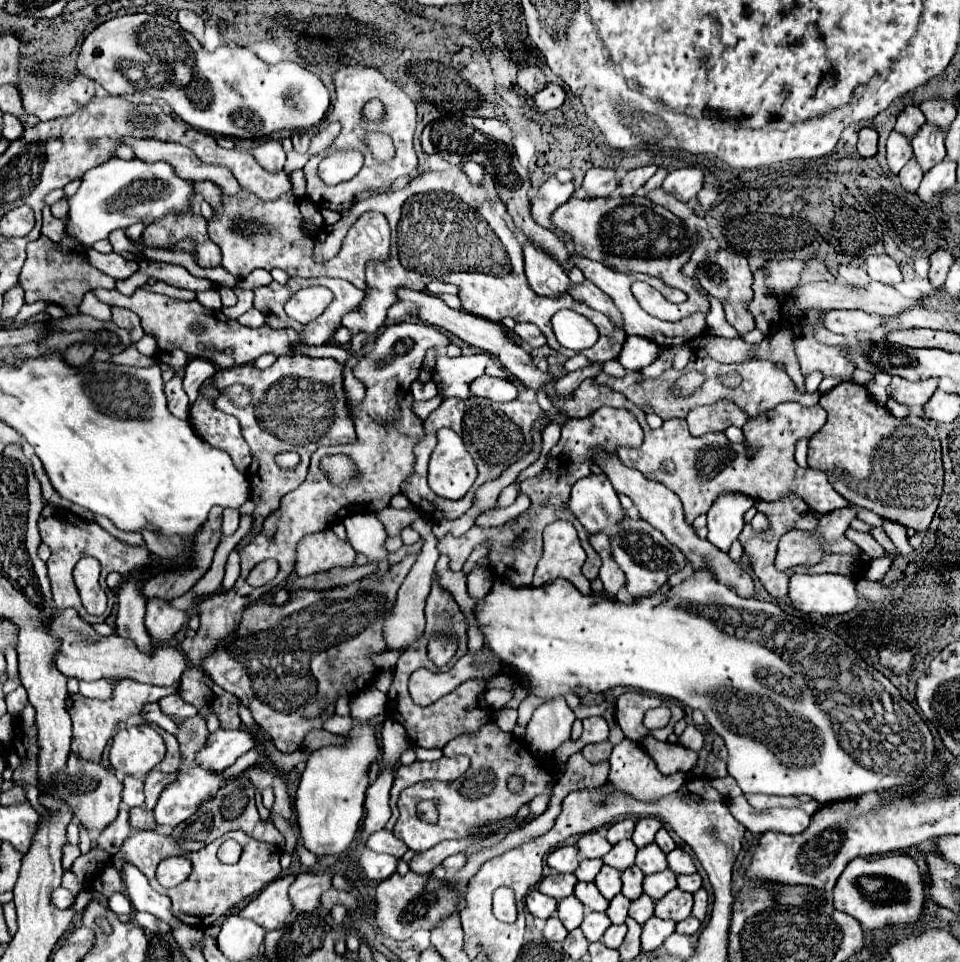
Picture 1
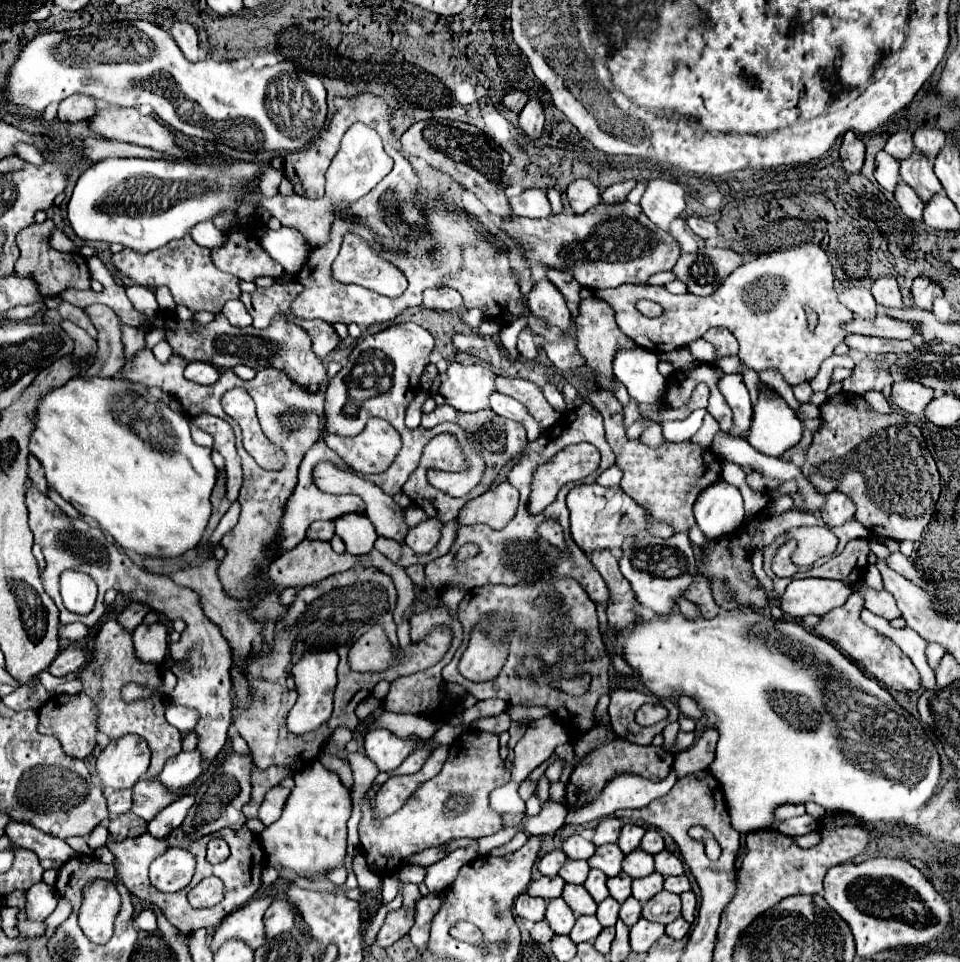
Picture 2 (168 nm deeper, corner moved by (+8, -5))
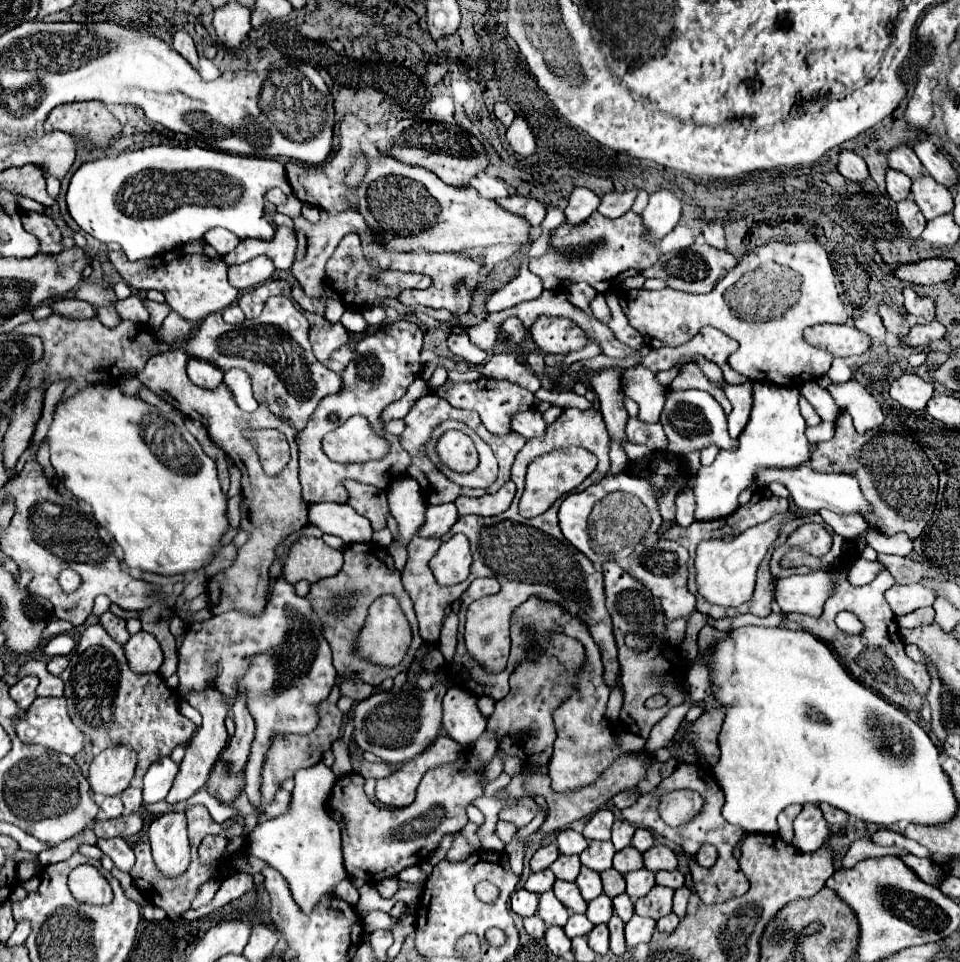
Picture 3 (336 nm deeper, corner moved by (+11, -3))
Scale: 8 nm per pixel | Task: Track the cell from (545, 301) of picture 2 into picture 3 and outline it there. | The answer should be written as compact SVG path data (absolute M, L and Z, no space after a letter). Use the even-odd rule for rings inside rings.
M541 315L531 325L531 337L545 353L569 353L587 345L583 329L567 317Z

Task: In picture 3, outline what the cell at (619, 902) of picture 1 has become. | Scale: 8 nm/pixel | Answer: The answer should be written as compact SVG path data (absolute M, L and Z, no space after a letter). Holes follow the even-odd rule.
M599 895L597 899L593 899L587 907L587 913L591 923L599 925L599 923L607 923L613 915L613 905L611 905L611 899L607 895Z

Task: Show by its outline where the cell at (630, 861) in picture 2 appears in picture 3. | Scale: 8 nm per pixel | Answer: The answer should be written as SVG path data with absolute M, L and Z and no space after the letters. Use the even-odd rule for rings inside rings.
M627 847L627 849L615 853L613 867L615 867L619 873L627 875L629 871L635 871L635 869L641 869L641 867L643 867L643 857L641 857L641 853L639 853L635 847Z

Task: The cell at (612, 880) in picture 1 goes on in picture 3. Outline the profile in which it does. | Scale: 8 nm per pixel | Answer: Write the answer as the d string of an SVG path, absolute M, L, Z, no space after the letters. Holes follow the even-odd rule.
M583 867L575 883L577 883L577 887L579 887L579 891L581 891L581 895L583 895L583 899L585 899L587 903L593 901L595 897L599 897L599 895L603 893L601 877L599 877L599 873L593 871L593 869Z

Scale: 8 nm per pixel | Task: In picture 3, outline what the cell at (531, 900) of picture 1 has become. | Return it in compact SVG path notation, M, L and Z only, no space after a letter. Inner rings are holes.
M517 889L513 895L511 895L511 905L513 905L513 911L521 917L531 917L537 913L537 905L539 905L539 895L531 893L531 891L525 891L525 889Z

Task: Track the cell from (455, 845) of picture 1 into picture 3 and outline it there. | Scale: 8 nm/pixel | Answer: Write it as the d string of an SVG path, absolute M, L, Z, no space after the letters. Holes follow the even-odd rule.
M417 865L405 867L397 877L399 877L401 881L407 881L407 883L421 883L421 881L427 879L425 875L419 875L419 867L417 867Z

